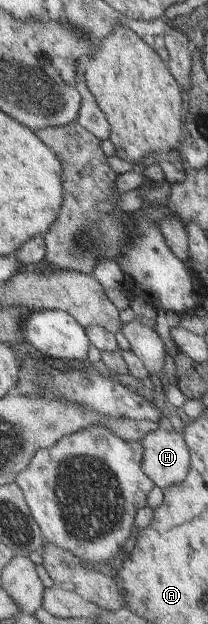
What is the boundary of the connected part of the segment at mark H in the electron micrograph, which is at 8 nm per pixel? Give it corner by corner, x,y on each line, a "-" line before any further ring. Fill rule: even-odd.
159,428
141,441
141,471
161,490
186,478
190,469
189,448
181,434

